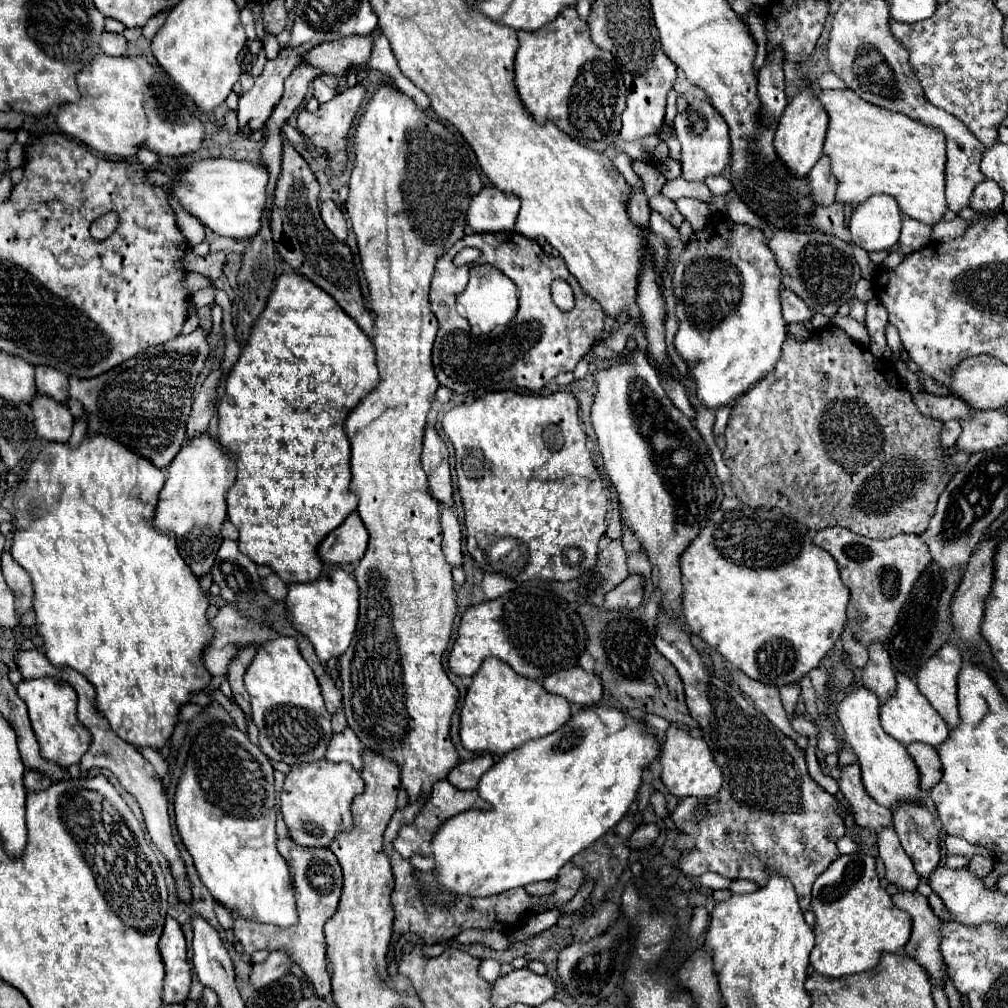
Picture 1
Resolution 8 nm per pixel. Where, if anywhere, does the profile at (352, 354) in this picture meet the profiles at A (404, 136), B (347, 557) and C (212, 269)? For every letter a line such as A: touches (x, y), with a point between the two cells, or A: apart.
A: touches (345, 428)
B: touches (330, 533)
C: apart

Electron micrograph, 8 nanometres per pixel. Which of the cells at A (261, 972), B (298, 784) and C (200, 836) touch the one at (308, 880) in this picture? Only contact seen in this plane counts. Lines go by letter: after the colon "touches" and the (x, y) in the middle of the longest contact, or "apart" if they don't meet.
A: touches (284, 952)
B: touches (306, 845)
C: touches (293, 895)

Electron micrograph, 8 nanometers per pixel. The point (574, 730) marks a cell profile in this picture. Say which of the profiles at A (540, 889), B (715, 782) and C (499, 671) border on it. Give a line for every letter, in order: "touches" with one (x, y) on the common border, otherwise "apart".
A: touches (539, 882)
B: touches (660, 753)
C: touches (536, 737)

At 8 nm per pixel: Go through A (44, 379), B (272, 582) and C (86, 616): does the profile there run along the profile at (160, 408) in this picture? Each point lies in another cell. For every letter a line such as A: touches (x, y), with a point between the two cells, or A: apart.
A: touches (68, 388)
B: apart
C: touches (152, 462)

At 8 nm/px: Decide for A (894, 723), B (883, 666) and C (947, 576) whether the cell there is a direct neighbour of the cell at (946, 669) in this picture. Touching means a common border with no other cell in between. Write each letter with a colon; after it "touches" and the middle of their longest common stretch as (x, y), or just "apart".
A: touches (932, 706)
B: apart
C: touches (929, 659)

